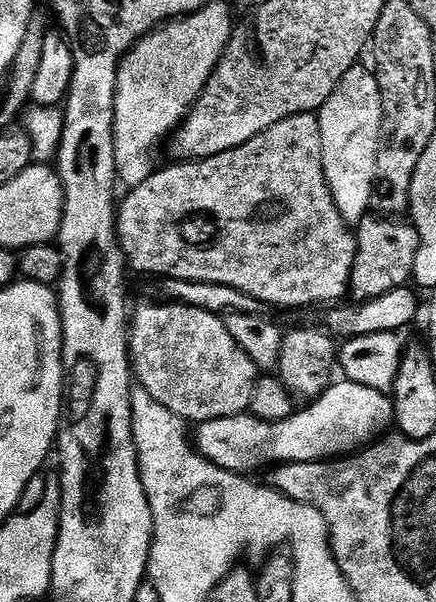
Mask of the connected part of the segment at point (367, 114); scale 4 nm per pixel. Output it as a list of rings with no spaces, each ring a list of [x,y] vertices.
[[[364,64],[354,65],[339,83],[339,87],[327,99],[327,103],[317,113],[319,135],[323,139],[323,171],[335,199],[335,207],[343,215],[350,227],[356,227],[364,217],[371,213],[371,195],[375,183],[375,159],[379,151],[379,135],[383,123],[383,99],[379,91],[377,74],[372,68],[364,69]]]

